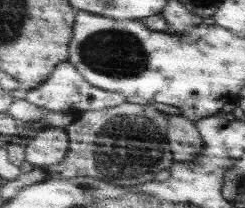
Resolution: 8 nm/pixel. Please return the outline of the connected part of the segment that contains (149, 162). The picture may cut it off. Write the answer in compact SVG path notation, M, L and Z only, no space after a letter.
M124 102L112 107L107 107L99 110L84 110L75 116L74 120L70 125L67 125L64 128L64 131L67 133L68 138L68 149L66 155L62 159L61 163L55 164L54 166L44 166L43 170L49 175L50 178L70 178L70 177L92 177L99 179L103 182L111 182L112 185L118 185L120 187L130 188L133 186L140 186L143 183L150 182L155 173L162 170L168 170L170 167L171 161L171 153L169 152L167 141L165 140L165 131L167 126L167 117L165 114L162 114L158 110L154 110L150 104L141 105L134 104L134 102Z

